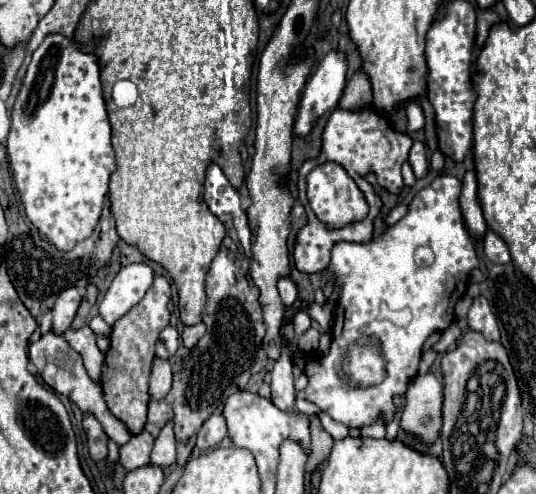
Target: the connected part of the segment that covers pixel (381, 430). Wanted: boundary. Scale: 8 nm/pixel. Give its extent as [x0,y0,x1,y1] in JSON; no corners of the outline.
[360,419,386,439]

